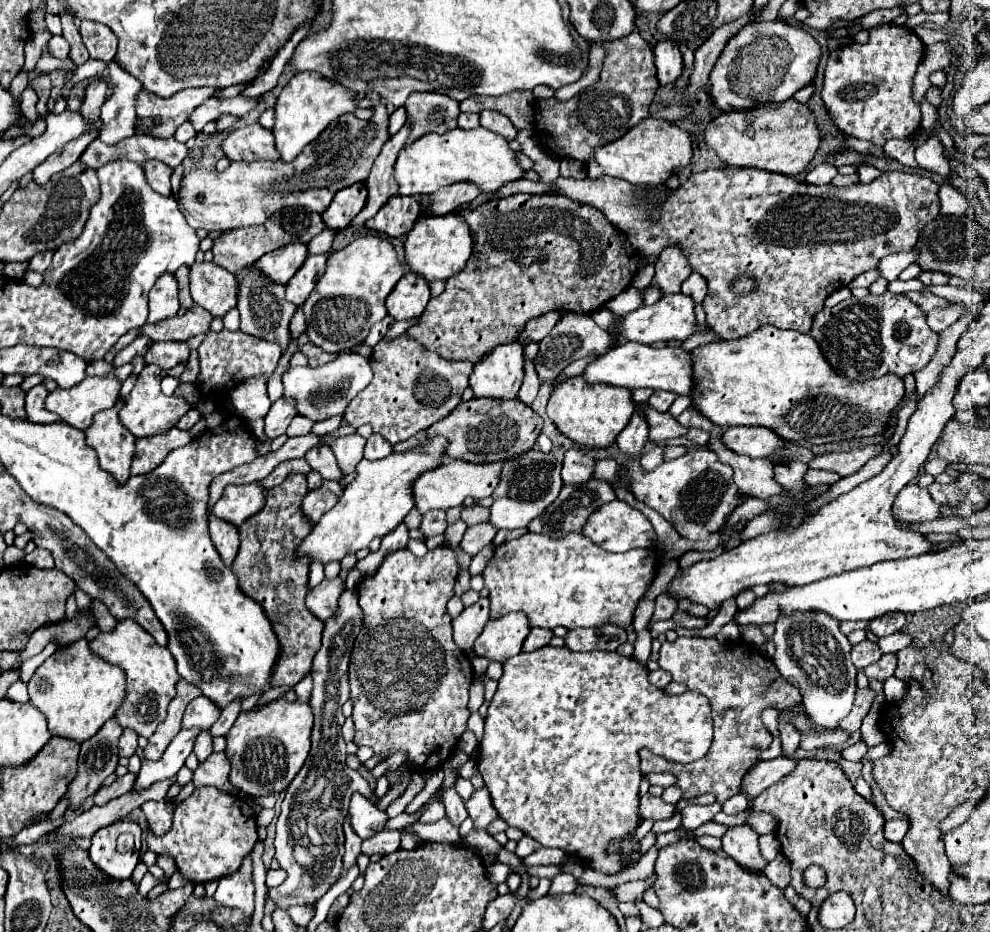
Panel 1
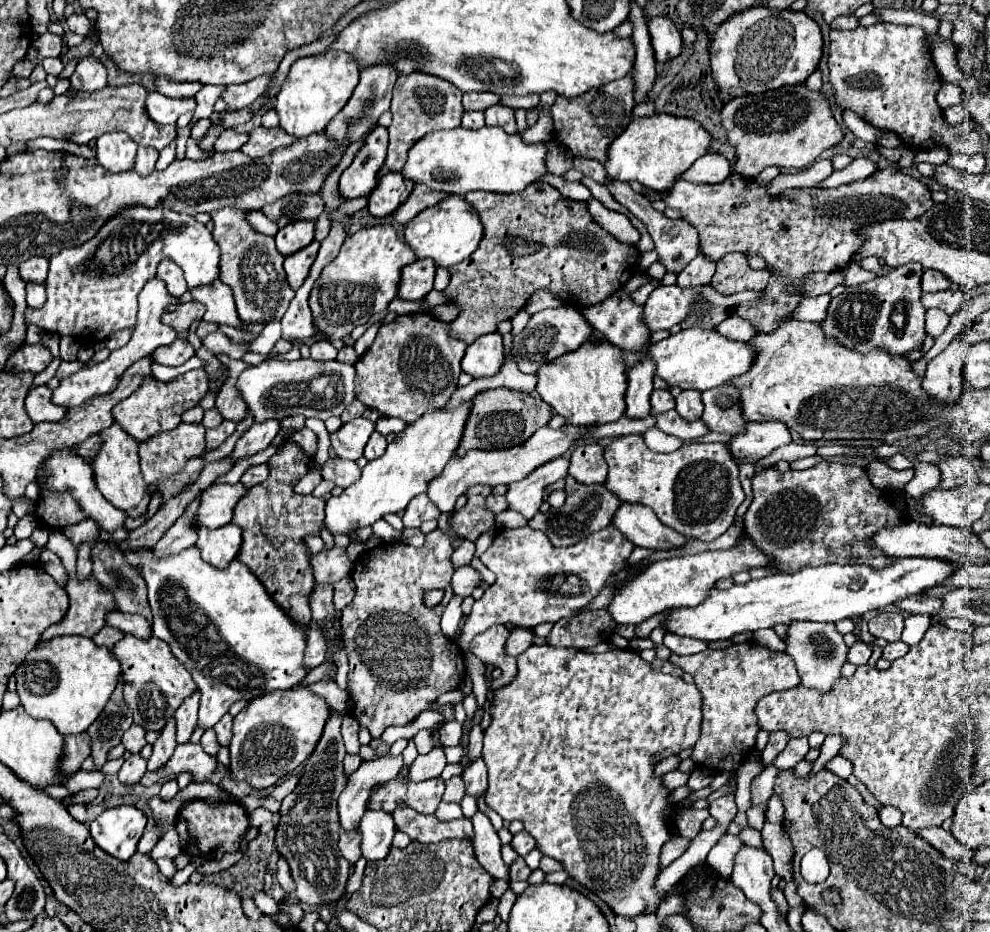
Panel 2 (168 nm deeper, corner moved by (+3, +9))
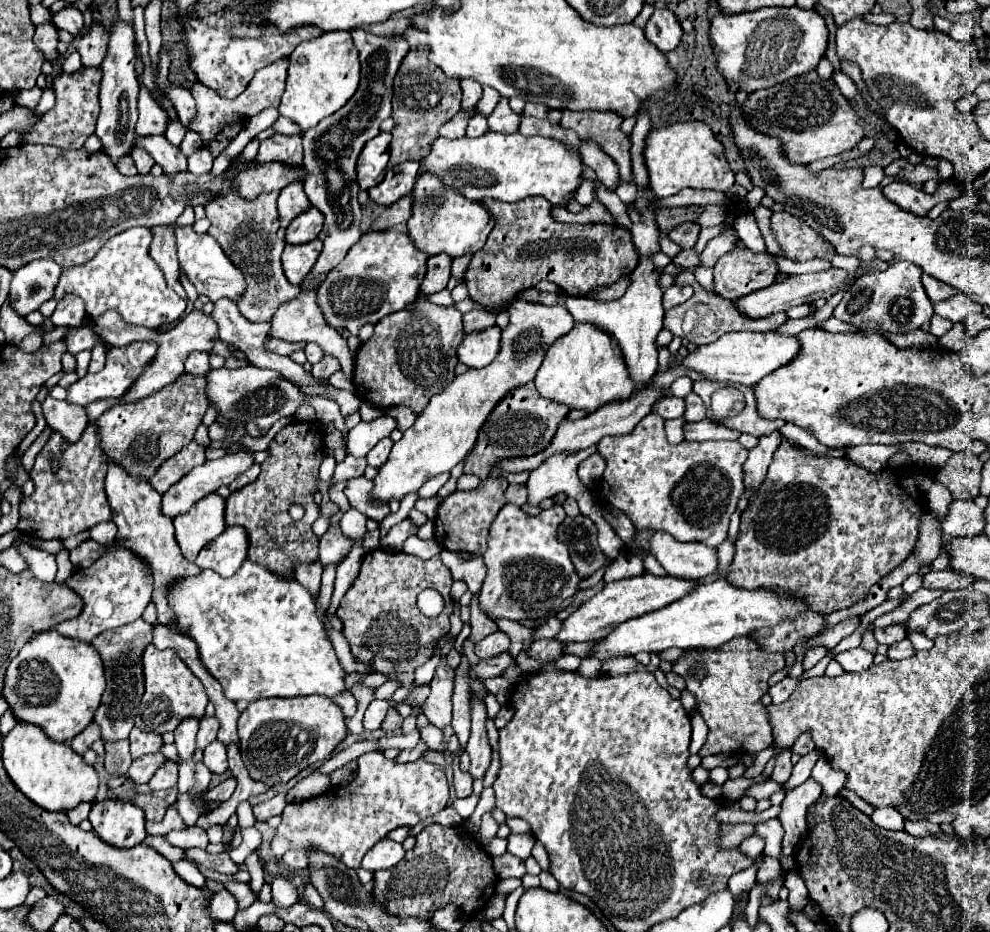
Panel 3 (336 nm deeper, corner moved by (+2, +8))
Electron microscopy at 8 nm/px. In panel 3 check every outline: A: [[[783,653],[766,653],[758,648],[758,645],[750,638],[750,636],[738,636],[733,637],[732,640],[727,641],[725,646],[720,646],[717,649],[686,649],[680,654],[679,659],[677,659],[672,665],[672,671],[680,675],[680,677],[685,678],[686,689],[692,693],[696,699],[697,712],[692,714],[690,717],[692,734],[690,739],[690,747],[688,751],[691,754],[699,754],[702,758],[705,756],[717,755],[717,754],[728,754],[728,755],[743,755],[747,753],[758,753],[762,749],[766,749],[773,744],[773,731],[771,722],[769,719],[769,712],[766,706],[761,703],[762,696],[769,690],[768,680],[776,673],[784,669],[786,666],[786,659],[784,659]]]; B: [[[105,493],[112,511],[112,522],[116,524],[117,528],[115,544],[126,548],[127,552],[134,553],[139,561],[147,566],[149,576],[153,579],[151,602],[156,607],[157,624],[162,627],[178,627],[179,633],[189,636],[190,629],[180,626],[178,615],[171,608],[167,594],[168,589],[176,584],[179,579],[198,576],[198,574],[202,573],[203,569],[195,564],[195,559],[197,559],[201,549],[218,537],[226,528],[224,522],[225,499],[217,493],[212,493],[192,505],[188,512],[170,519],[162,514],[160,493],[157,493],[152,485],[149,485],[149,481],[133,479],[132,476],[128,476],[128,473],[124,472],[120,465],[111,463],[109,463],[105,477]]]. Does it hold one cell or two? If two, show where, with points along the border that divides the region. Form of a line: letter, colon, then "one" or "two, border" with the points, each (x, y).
A: two, border (698, 711), (709, 729), (705, 741), (698, 750), (699, 753)
B: two, border (173, 519), (174, 537), (181, 554), (186, 560), (194, 563)

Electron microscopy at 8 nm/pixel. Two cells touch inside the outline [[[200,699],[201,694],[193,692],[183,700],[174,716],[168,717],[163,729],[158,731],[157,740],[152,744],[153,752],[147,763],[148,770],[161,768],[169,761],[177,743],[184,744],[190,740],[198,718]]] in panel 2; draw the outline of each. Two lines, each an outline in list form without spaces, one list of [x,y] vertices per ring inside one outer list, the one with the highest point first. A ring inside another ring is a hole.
[[[196,691],[185,698],[174,714],[176,721],[176,742],[184,744],[190,740],[198,718],[201,694]]]
[[[174,716],[168,717],[163,729],[158,731],[158,738],[152,744],[152,754],[147,763],[148,770],[161,768],[169,761],[169,758],[177,747],[176,742],[176,721]]]

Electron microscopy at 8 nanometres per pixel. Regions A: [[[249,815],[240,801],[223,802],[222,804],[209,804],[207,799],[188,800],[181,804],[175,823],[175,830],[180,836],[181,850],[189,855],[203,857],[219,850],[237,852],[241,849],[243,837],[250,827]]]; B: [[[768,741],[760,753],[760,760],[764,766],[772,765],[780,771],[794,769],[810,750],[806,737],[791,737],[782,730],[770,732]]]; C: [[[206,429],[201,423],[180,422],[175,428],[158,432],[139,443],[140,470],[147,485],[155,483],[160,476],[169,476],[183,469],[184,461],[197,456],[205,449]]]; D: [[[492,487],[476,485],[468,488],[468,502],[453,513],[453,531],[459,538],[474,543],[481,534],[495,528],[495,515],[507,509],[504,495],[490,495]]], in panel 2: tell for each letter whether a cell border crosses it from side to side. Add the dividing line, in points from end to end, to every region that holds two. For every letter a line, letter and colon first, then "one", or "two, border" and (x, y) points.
A: one
B: two, border (791, 737), (771, 761), (772, 764)
C: one
D: two, border (489, 494), (483, 501), (483, 506), (495, 514)

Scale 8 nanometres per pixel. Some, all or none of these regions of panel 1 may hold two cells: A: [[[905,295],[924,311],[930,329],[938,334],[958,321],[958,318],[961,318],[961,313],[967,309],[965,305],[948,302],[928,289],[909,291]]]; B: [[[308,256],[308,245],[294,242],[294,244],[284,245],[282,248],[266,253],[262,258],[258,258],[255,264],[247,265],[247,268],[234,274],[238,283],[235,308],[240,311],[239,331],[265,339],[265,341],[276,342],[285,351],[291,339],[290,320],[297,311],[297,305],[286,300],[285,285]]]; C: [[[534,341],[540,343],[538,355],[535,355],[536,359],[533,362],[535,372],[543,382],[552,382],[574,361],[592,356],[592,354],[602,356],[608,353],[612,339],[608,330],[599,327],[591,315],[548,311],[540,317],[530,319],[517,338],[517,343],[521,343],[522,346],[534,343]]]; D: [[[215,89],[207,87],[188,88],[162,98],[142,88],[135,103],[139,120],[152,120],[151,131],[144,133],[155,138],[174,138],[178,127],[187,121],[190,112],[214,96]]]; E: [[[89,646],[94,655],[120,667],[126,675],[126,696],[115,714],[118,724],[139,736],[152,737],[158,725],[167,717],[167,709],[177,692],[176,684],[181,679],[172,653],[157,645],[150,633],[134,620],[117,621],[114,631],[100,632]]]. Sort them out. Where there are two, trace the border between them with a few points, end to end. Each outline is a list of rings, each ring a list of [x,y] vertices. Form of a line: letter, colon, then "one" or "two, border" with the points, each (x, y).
A: two, border (950, 302), (944, 307), (934, 307), (926, 314)
B: two, border (256, 263), (256, 266), (270, 279), (279, 281), (284, 285)
C: two, border (562, 313), (551, 328), (539, 342)
D: one
E: one

